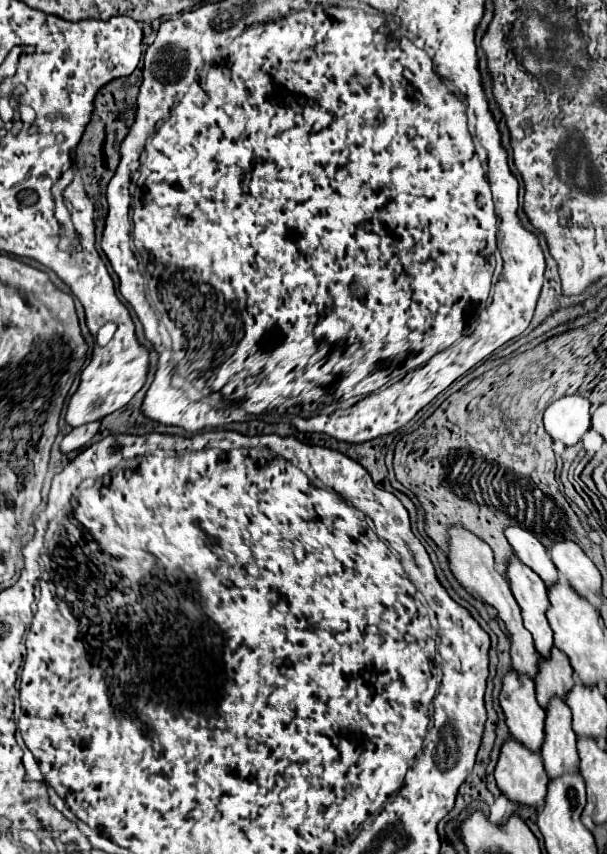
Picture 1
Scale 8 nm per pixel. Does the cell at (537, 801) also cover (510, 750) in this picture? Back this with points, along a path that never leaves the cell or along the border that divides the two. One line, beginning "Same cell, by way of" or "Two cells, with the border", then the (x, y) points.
Same cell, by way of (527, 776)

